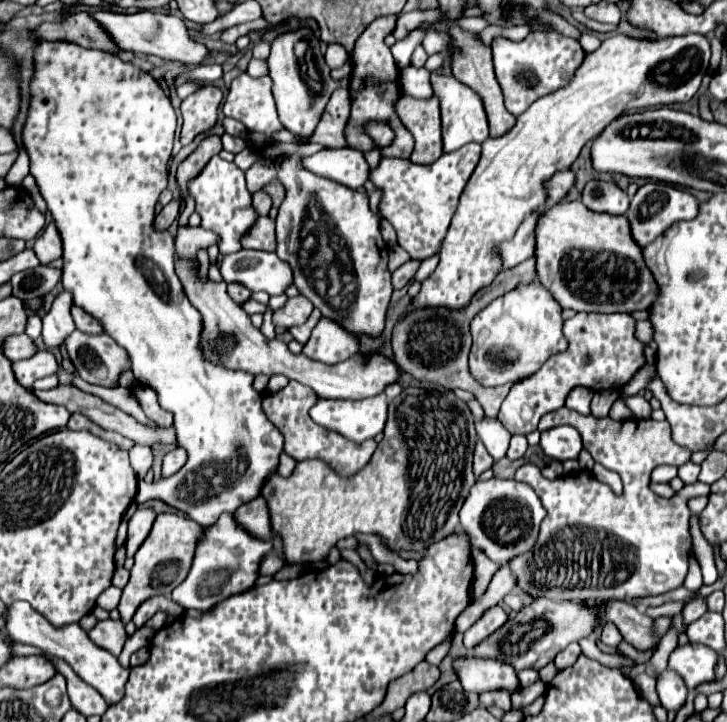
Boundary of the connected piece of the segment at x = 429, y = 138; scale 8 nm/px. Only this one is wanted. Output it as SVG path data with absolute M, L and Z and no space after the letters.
M400 92L394 102L394 110L400 122L414 136L414 150L410 160L414 164L430 164L442 156L442 128L440 128L440 104L436 96L412 98Z

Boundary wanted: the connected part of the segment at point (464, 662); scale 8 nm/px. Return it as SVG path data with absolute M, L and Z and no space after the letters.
M460 656L454 658L452 668L468 692L482 694L498 688L506 688L508 692L514 692L520 686L514 668L510 668L510 664L502 664L500 660Z

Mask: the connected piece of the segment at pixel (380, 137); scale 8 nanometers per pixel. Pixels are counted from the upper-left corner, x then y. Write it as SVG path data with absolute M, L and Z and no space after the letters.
M368 122L366 124L366 134L374 140L378 148L386 148L394 140L394 130L390 128L388 122Z

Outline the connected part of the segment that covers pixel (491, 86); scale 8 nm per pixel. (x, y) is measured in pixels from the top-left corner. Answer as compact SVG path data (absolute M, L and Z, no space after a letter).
M452 24L446 30L446 34L450 36L448 52L450 52L452 76L456 80L460 80L462 84L466 84L468 88L472 88L482 98L482 104L484 104L484 110L486 110L486 116L488 116L488 124L490 124L490 136L492 138L504 136L508 130L512 130L512 126L516 124L516 118L504 108L504 96L502 96L500 84L496 82L494 68L492 68L492 52L490 52L490 46L482 44L480 38L478 38L478 34L466 32L466 30L462 30L456 24Z

